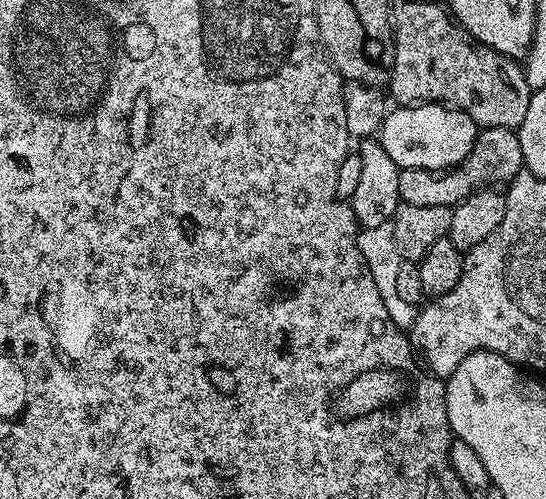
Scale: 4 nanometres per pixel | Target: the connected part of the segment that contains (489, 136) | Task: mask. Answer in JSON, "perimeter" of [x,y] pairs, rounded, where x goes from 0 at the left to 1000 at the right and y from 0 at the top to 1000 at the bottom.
{"perimeter":[[[927,255],[879,259],[868,279],[868,295],[861,295],[861,311],[853,311],[853,319],[832,337],[806,343],[766,335],[736,339],[729,351],[729,391],[738,409],[758,415],[833,415],[879,379],[938,365],[958,339],[956,287],[947,261]]]}

